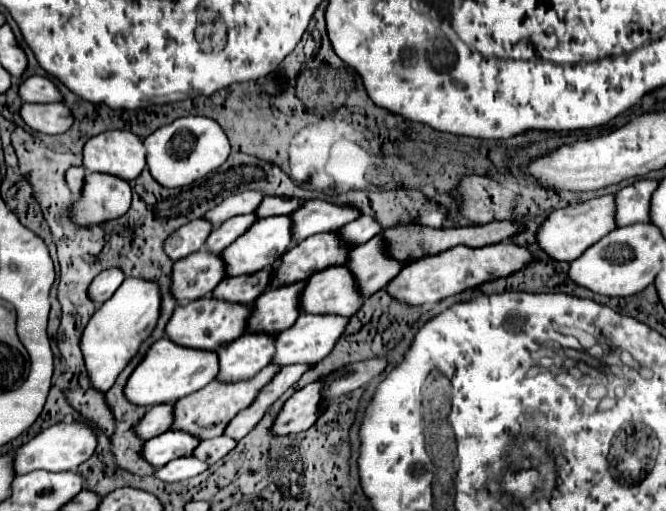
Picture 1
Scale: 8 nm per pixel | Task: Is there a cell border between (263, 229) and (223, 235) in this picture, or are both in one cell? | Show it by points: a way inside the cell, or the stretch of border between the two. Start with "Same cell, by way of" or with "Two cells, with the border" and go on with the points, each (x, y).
Two cells, with the border (221, 254), (223, 251), (229, 249), (229, 247), (233, 245), (233, 243), (237, 241), (239, 237), (242, 237), (259, 219)

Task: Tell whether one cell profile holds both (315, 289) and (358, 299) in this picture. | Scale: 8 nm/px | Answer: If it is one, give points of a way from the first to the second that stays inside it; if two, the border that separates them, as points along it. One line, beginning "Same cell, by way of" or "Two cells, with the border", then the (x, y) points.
Same cell, by way of (328, 283)

